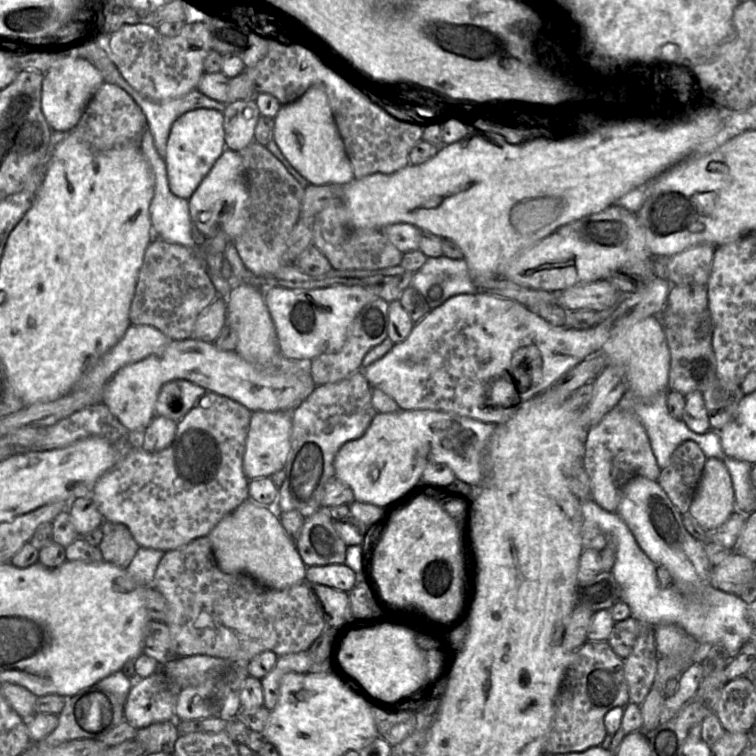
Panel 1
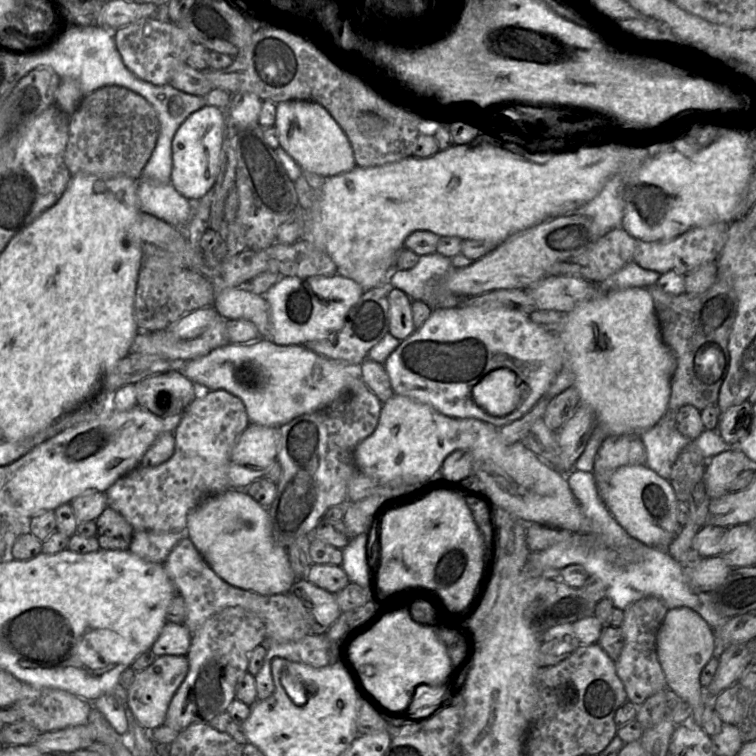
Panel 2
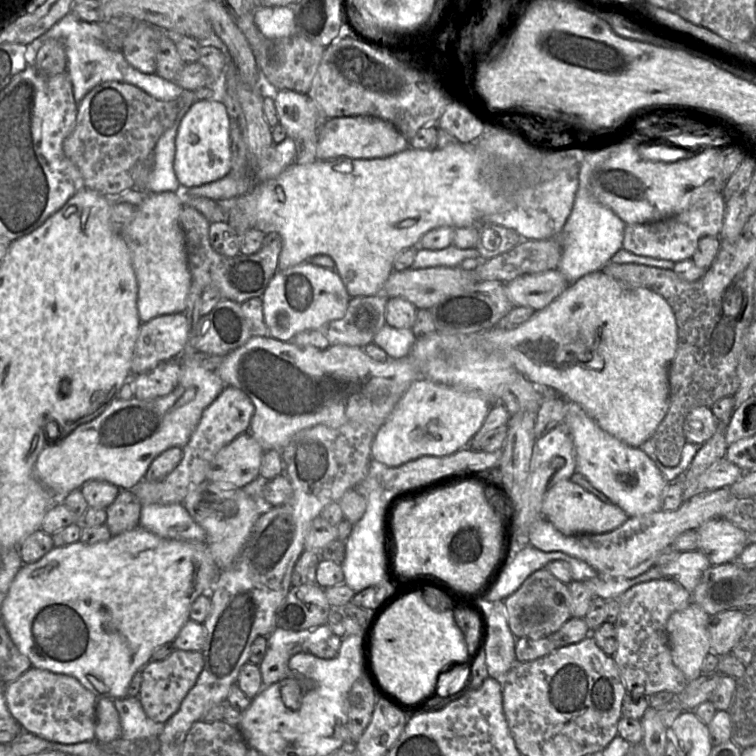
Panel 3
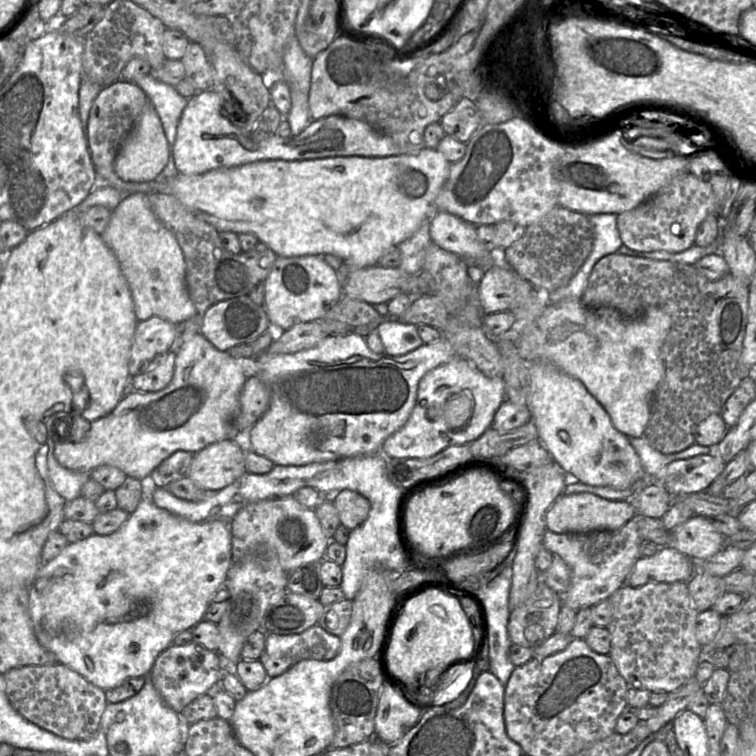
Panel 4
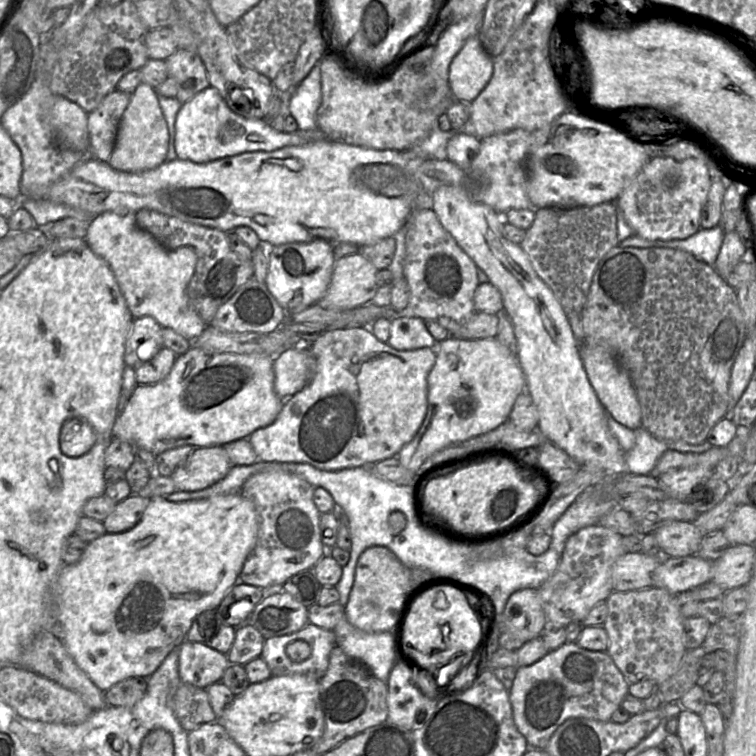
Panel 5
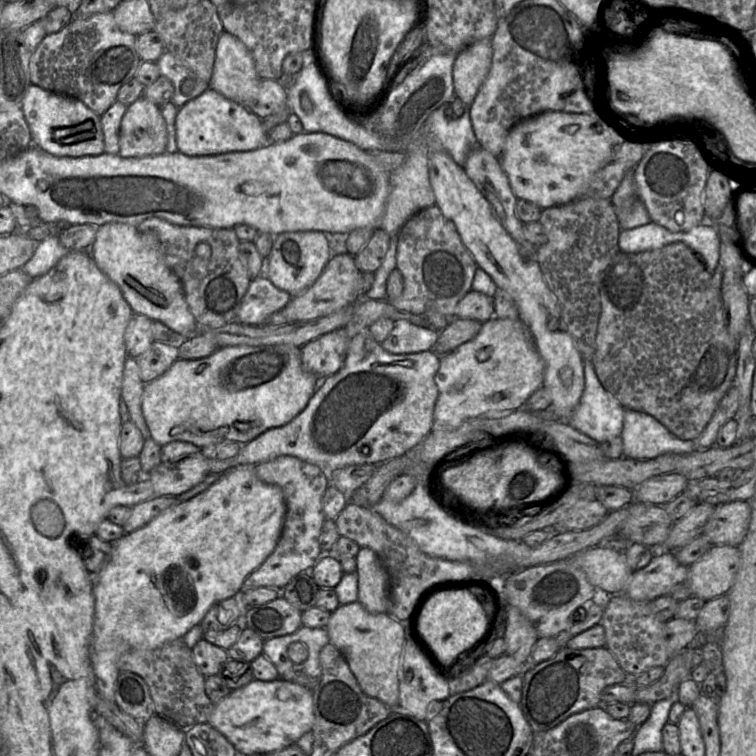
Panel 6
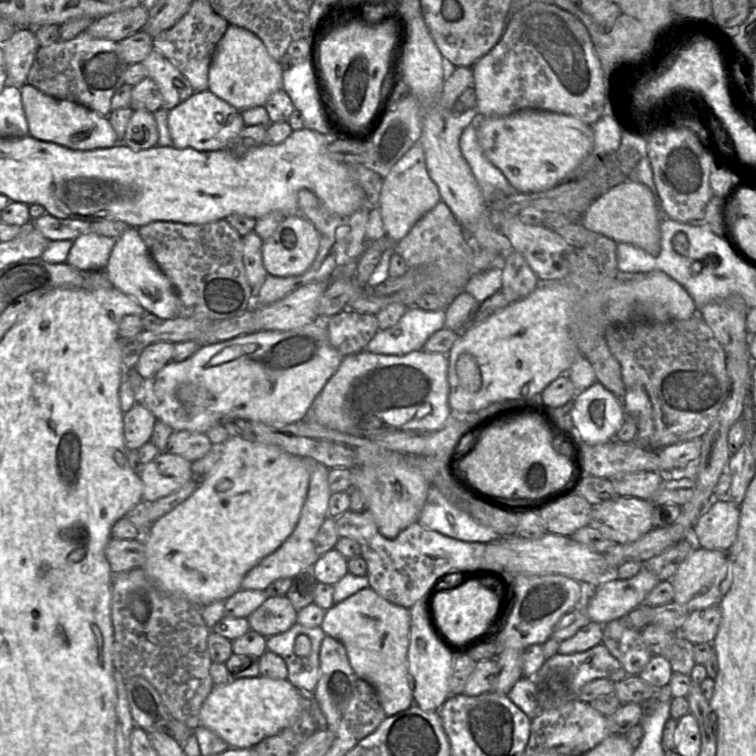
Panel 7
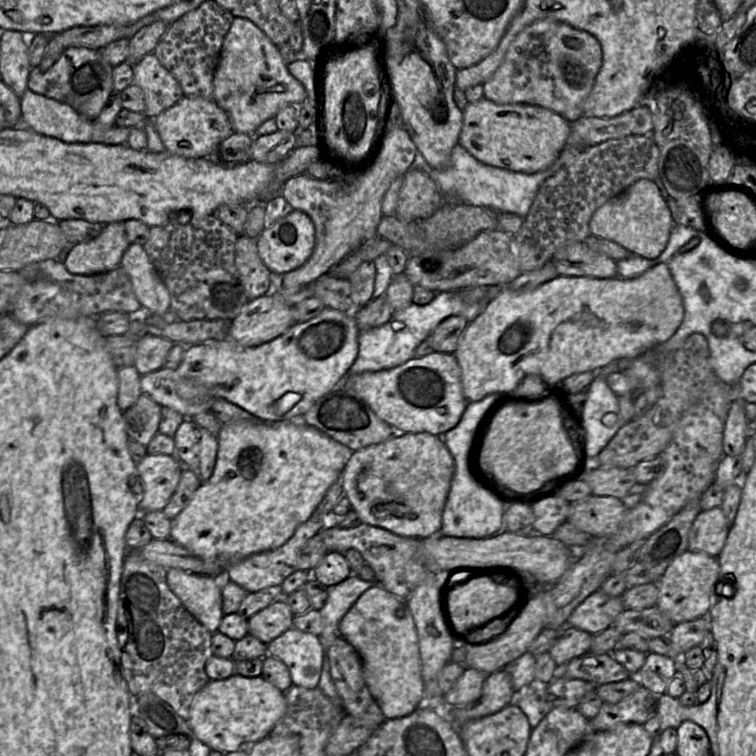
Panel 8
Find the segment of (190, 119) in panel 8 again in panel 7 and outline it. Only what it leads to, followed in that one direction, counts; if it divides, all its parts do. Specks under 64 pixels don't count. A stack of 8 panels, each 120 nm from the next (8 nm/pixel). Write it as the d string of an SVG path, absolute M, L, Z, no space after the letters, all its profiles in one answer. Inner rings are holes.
M209 90L195 92L191 97L168 111L168 129L173 147L197 151L225 149L245 127L242 112Z

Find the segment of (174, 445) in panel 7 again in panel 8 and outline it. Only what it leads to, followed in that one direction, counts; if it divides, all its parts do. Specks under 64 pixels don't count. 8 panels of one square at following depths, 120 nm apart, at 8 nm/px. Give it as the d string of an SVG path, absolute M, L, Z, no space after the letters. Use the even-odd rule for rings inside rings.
M186 418L179 425L173 437L174 456L183 467L190 469L201 483L212 475L218 450L217 435Z

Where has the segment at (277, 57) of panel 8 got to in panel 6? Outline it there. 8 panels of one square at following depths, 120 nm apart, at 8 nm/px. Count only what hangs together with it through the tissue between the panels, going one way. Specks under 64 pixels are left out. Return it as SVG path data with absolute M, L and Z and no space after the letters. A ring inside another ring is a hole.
M223 31L216 47L210 87L224 97L247 106L247 101L257 92L261 79L245 44Z

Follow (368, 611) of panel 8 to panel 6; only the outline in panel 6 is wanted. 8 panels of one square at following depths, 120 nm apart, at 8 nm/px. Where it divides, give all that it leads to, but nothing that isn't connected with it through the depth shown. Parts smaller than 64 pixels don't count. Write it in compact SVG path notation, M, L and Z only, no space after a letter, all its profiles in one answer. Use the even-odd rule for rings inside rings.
M357 600L339 605L331 612L326 629L330 643L344 655L362 691L379 699L392 711L398 711L398 670L408 636L408 619L401 622L389 613L370 613Z

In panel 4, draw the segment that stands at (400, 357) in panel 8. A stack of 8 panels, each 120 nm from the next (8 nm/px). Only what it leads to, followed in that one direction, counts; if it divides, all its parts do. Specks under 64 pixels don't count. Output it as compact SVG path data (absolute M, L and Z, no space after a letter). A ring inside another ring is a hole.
M387 317L375 331L378 332L388 356L402 356L424 344L416 325L406 324L398 319Z

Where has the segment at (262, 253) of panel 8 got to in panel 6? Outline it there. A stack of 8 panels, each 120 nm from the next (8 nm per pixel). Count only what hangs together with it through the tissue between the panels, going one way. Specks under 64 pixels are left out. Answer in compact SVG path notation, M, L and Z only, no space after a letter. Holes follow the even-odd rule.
M321 231L284 232L274 236L271 252L265 260L264 275L278 289L294 297L308 289L319 278L330 259L325 233Z

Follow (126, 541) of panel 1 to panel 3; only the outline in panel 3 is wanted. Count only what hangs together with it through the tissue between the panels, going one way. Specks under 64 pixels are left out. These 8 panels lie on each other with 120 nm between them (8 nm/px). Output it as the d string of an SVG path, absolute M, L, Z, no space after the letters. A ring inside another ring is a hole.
M131 489L120 490L113 503L106 508L105 524L112 536L139 526L142 504Z

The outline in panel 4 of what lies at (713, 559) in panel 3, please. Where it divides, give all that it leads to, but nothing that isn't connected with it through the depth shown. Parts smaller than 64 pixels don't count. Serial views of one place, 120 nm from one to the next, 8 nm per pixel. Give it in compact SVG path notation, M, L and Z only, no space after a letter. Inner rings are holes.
M695 515L672 530L672 546L694 561L703 561L726 546L726 537L708 517Z

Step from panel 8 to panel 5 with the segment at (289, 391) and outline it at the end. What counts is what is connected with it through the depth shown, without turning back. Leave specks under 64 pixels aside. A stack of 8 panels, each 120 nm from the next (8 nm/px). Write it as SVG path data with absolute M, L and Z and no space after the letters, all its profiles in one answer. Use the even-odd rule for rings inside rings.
M192 345L191 348L181 356L176 358L176 361L170 373L161 381L150 385L137 385L129 399L125 409L118 414L113 429L113 438L118 438L127 441L133 448L144 449L154 455L158 455L166 450L181 447L192 446L196 448L210 446L225 446L231 442L248 439L250 435L259 428L266 427L272 424L284 405L284 402L276 395L274 390L274 359L259 354L236 354L236 353L208 353L207 351Z

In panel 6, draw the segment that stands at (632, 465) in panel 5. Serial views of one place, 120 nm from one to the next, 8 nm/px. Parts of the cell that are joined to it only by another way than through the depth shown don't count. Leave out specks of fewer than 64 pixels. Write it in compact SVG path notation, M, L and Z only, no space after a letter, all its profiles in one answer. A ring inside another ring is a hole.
M625 409L621 438L623 457L632 460L651 460L664 454L684 454L697 449L695 441L679 439L651 415L631 409Z

